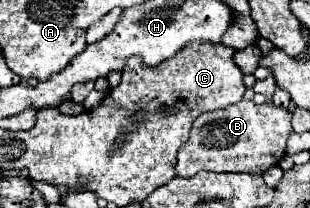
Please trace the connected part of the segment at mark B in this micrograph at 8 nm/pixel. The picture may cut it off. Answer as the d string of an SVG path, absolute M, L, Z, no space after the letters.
M240 100L232 106L226 106L224 110L214 110L198 116L194 120L188 142L178 152L178 164L176 172L182 178L192 178L194 174L208 170L208 172L248 172L248 174L264 174L270 166L278 164L286 156L286 142L292 132L290 126L292 112L278 108L274 104L254 104L252 100Z

